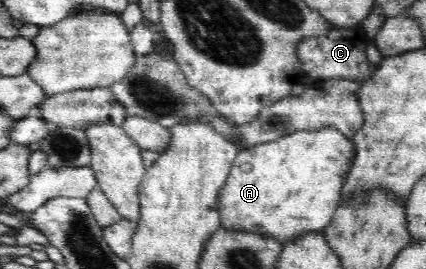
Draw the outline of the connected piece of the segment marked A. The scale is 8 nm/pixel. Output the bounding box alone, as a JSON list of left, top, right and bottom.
[217,125,355,245]

